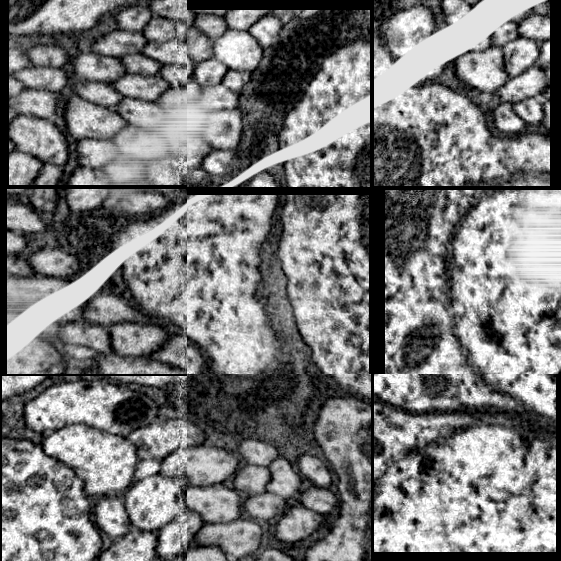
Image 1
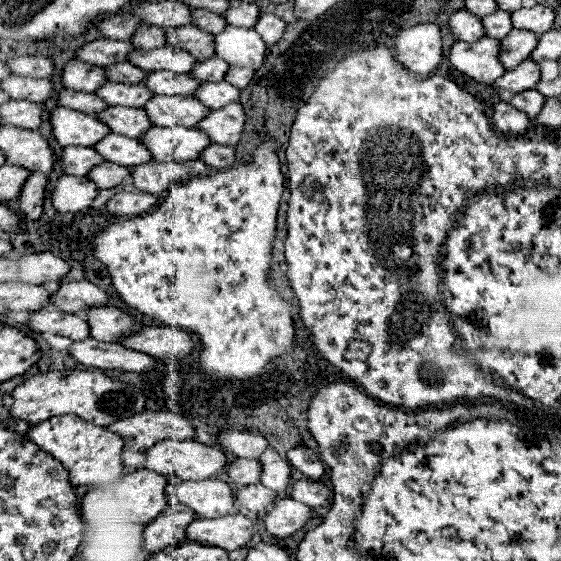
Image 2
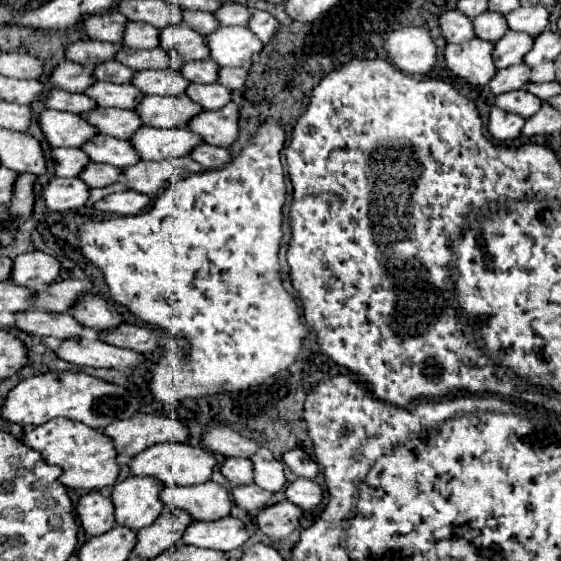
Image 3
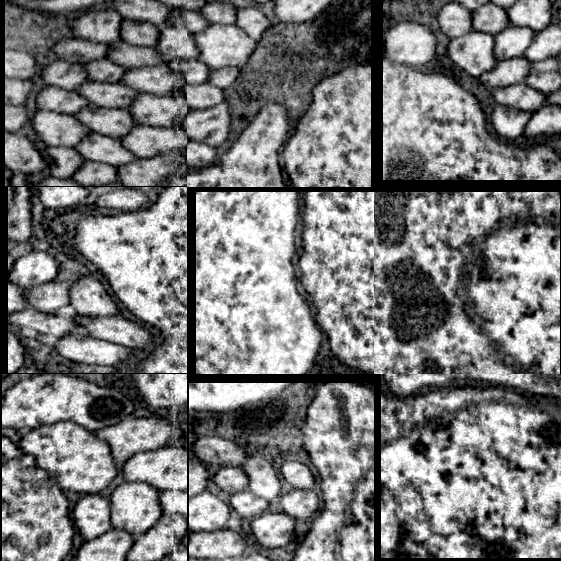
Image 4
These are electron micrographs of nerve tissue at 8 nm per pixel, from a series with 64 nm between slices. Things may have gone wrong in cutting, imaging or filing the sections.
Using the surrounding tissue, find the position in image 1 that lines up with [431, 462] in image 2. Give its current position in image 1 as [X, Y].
[431, 461]

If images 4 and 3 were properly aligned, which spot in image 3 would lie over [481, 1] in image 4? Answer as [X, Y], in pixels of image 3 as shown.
[473, 9]

